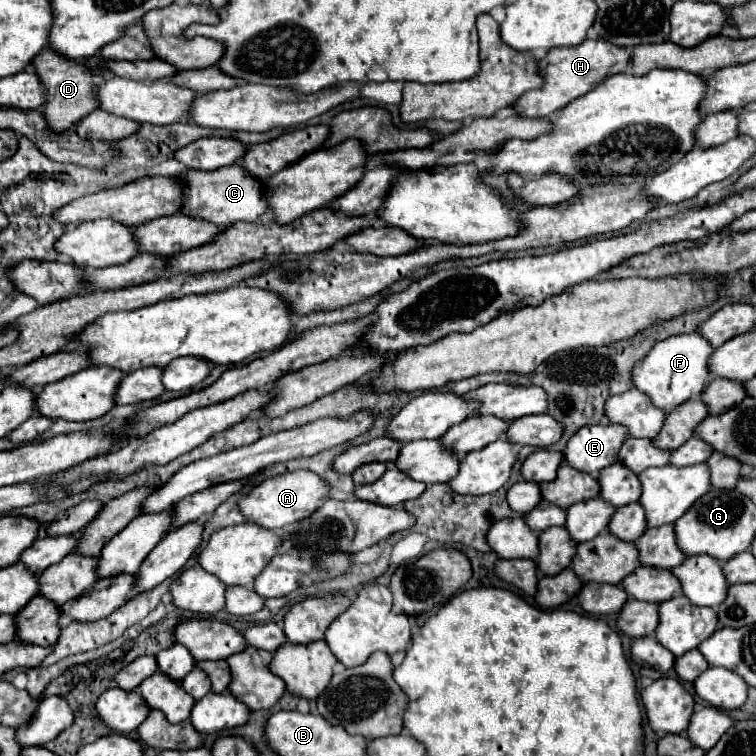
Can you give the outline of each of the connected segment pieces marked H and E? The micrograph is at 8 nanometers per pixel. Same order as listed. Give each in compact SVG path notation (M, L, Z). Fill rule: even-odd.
M604 38L584 40L578 46L560 46L548 52L546 58L540 60L540 74L544 76L544 86L538 90L530 90L522 94L516 102L516 112L528 118L550 118L554 112L566 108L572 100L584 96L596 84L606 80L612 74L624 72L630 66L630 48L614 46Z
M616 424L584 426L568 440L562 452L564 462L596 478L602 468L618 460L618 450L626 436L626 428Z

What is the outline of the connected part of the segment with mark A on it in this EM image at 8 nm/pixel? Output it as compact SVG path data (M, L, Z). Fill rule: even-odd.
M298 470L298 472L286 472L280 476L266 478L238 500L238 510L248 522L278 532L286 524L308 518L322 504L326 496L328 496L328 486L320 476L308 470Z

